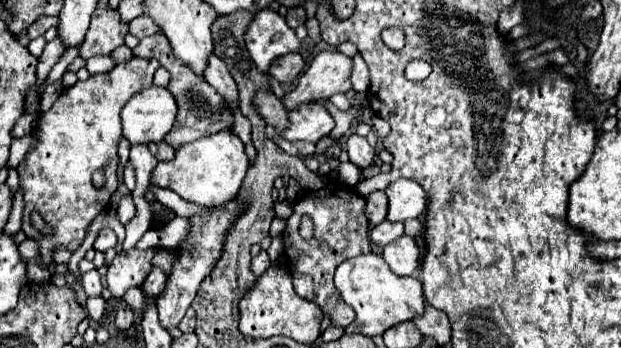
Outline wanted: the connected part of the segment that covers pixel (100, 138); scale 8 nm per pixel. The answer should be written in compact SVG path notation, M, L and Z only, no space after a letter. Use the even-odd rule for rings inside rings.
M131 58L129 62L117 64L107 74L91 76L85 82L77 82L73 88L63 90L47 114L39 116L33 132L35 142L27 150L17 172L25 200L21 230L27 238L39 242L39 254L47 268L53 264L53 252L57 248L75 252L87 236L91 222L109 206L111 196L117 190L117 144L121 140L121 108L133 94L153 84L153 74L157 68L157 60ZM95 170L103 170L107 178L107 184L101 190L91 184L91 174ZM33 210L37 210L45 222L53 226L53 236L37 234L31 228L29 214Z

